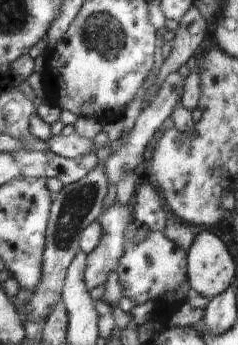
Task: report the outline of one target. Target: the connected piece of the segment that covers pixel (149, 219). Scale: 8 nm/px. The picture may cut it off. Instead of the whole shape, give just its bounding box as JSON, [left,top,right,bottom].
[131,183,167,232]

